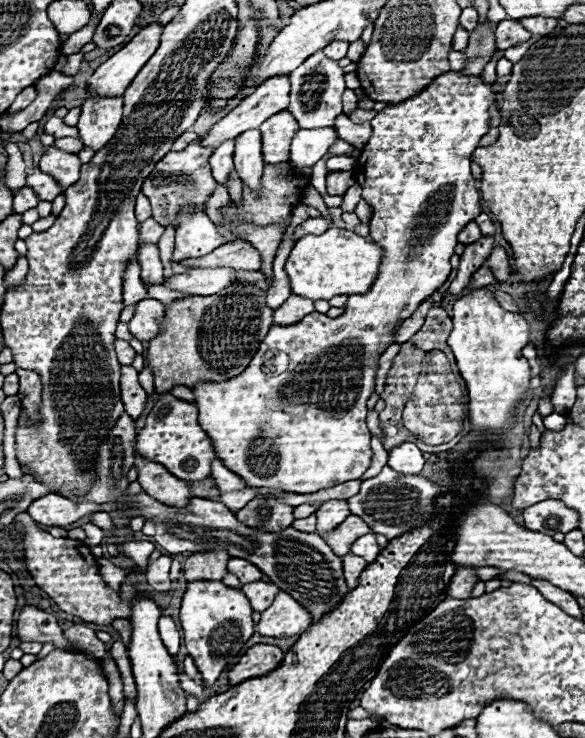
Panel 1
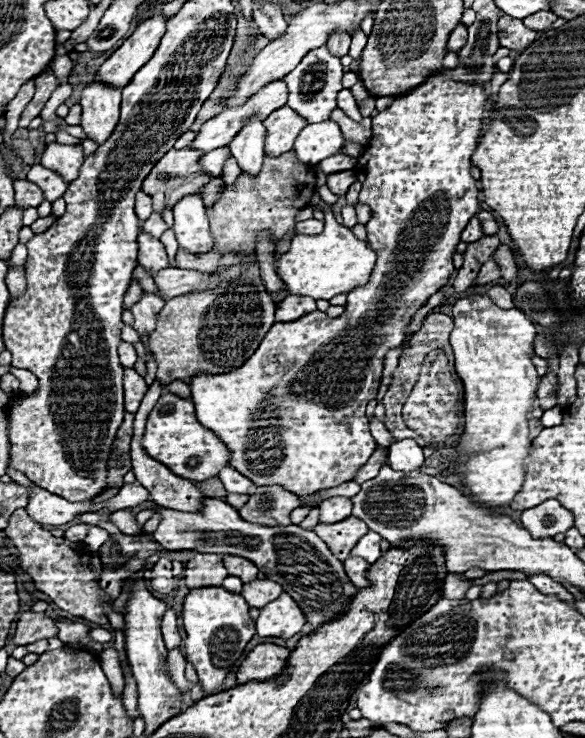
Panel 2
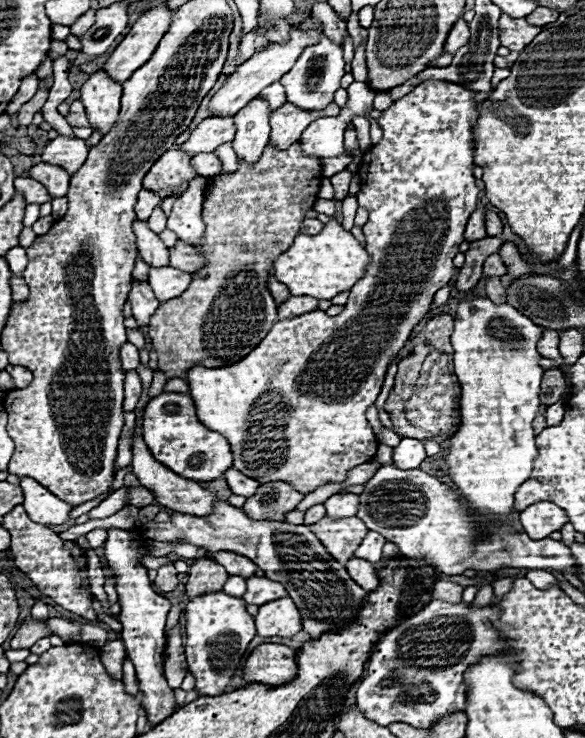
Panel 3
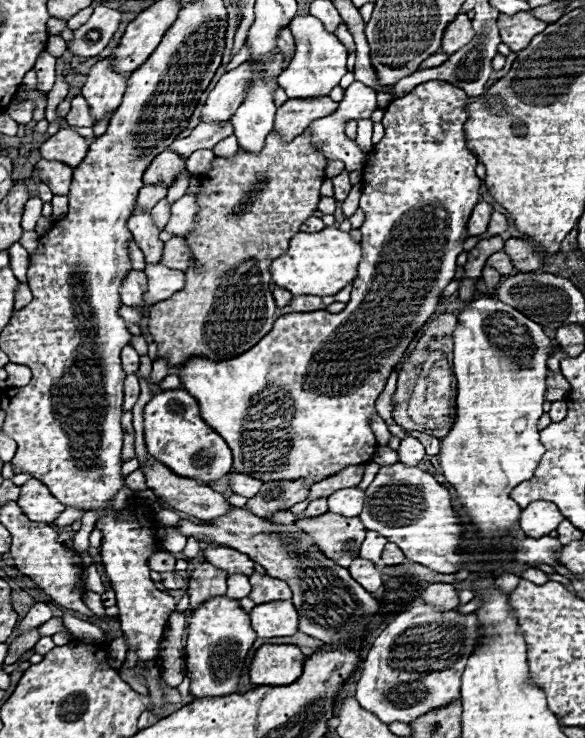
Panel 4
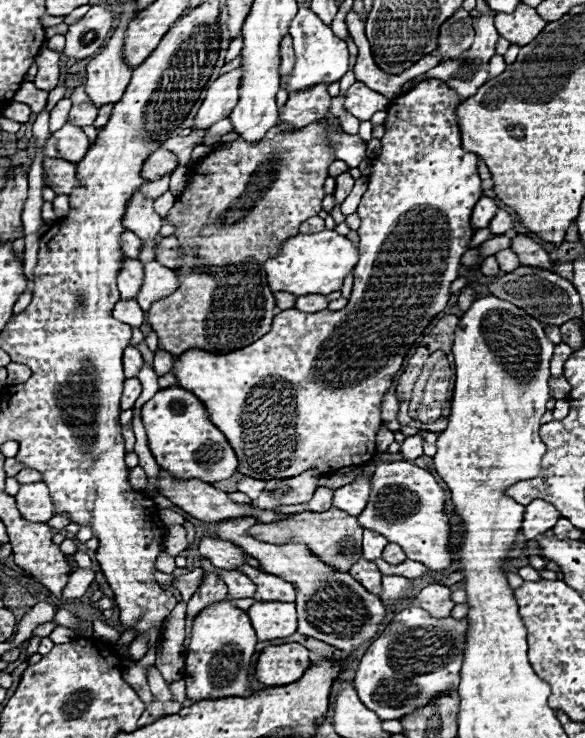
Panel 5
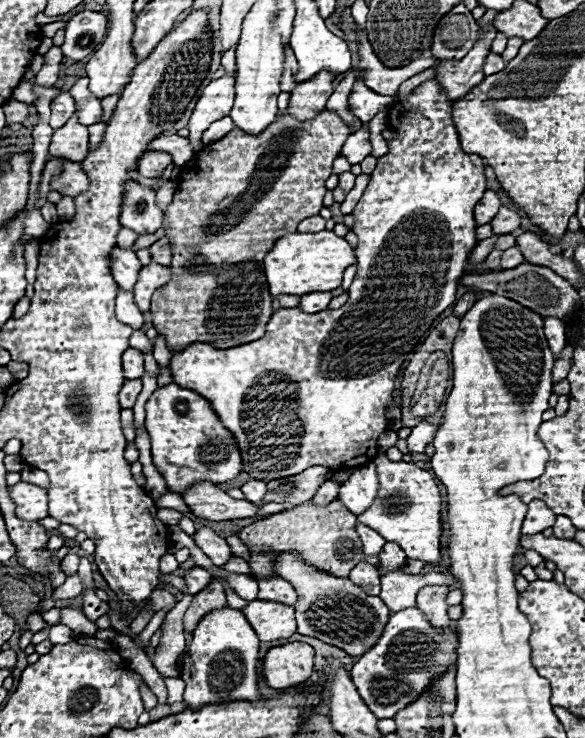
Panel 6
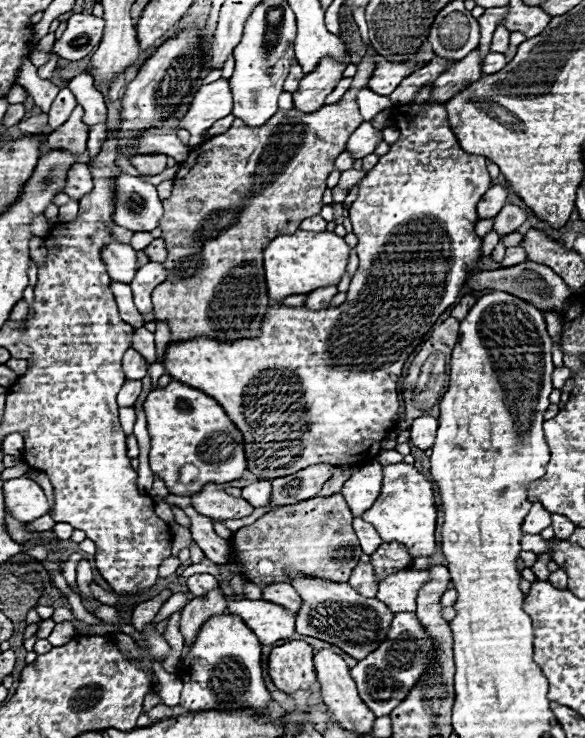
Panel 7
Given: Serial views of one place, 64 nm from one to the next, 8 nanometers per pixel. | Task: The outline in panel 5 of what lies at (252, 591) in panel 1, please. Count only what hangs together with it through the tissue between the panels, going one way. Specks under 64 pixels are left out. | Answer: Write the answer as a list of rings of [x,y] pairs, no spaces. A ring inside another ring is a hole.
[[[244,564],[240,572],[244,572],[256,584],[256,602],[294,602],[294,586],[290,582],[260,572],[248,564]]]

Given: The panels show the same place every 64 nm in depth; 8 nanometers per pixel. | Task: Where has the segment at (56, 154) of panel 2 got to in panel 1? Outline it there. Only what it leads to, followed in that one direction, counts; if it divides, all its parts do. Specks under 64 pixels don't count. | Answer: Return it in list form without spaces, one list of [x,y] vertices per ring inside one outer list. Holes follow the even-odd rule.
[[[50,146],[46,150],[46,154],[42,156],[38,168],[42,168],[42,172],[54,176],[54,180],[58,180],[60,188],[66,190],[68,186],[78,182],[82,162],[76,154],[66,154],[66,152]]]

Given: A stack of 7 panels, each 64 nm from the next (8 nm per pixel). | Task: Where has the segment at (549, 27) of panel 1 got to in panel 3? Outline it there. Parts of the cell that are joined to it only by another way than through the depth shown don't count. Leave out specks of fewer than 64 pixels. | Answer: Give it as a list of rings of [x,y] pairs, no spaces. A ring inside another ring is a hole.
[[[544,6],[536,8],[530,16],[526,16],[528,24],[532,24],[532,26],[546,26],[546,24],[552,24],[556,18],[558,18],[558,12],[544,8]]]

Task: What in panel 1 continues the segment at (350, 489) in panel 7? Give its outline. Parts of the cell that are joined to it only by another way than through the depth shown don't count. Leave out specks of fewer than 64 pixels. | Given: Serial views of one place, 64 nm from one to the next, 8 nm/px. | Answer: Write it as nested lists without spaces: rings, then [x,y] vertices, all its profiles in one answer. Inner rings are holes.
[[[328,500],[320,506],[316,516],[318,516],[316,532],[320,536],[324,536],[326,532],[332,532],[334,528],[338,528],[338,524],[342,524],[342,520],[346,520],[346,516],[350,516],[350,510],[346,508],[344,500]]]

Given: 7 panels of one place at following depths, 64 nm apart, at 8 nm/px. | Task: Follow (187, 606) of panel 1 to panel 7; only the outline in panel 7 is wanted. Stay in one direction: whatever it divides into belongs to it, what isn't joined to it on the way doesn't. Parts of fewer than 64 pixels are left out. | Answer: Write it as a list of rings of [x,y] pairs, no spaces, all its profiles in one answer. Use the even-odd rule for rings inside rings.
[[[220,614],[202,624],[184,660],[180,678],[184,682],[180,706],[186,712],[238,708],[266,710],[272,700],[262,678],[258,638],[250,632],[250,628],[246,628],[246,624],[242,624],[242,618],[234,614]]]

